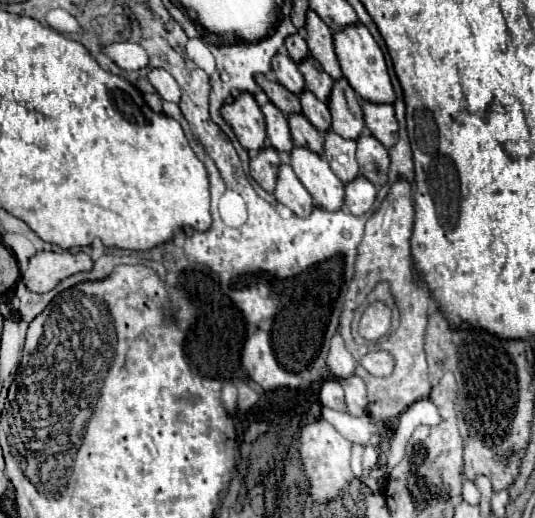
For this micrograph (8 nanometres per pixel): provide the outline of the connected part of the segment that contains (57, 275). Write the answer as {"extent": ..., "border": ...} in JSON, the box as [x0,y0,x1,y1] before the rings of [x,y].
{"extent":[22,251,94,293],"border":[[[60,251],[60,253],[36,253],[28,269],[22,273],[22,279],[26,287],[34,293],[48,293],[54,289],[60,281],[68,279],[70,275],[82,273],[82,271],[92,271],[94,263],[90,255],[86,253],[70,253],[70,251]]]}

